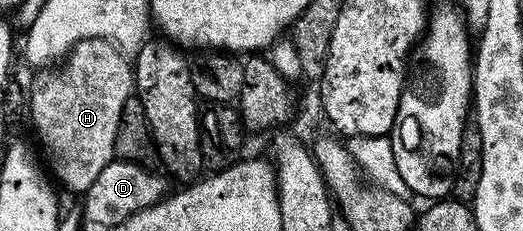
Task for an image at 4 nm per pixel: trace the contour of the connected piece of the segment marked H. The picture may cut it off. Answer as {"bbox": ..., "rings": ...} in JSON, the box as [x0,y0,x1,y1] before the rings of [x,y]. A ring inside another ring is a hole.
{"bbox":[32,42,135,192],"rings":[[[79,42],[72,53],[67,55],[63,63],[64,70],[57,74],[48,74],[32,90],[32,126],[52,161],[51,173],[56,173],[55,181],[68,190],[83,192],[102,176],[102,168],[116,158],[114,140],[118,132],[118,124],[122,116],[122,108],[126,100],[133,97],[135,91],[134,74],[131,69],[119,70],[114,63],[108,62],[103,66],[98,55],[92,51],[93,47],[87,42]]]}

